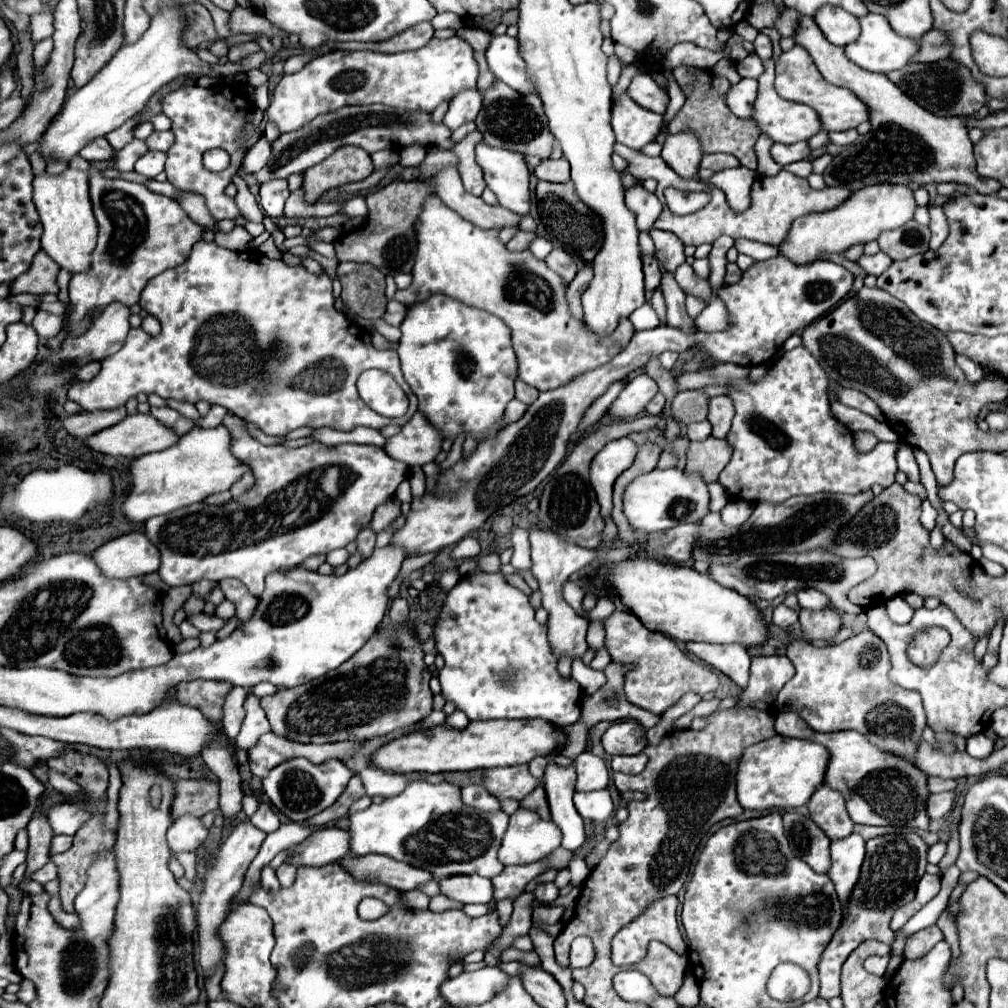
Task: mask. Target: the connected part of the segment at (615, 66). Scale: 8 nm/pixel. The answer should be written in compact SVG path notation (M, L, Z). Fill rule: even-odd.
M610 57L610 61L608 61L608 81L610 81L610 85L616 85L616 81L620 77L620 69L622 69L620 59L618 57Z

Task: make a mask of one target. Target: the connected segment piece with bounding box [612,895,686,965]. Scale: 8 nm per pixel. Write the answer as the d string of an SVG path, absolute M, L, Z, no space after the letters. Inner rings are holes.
M674 895L658 899L638 919L634 919L630 925L620 929L618 935L612 939L614 965L636 965L638 961L642 961L642 957L646 957L646 949L652 939L662 941L664 945L674 949L678 955L686 955L686 943L682 941L682 935L680 935L680 929L676 923L676 909L678 909L678 899Z

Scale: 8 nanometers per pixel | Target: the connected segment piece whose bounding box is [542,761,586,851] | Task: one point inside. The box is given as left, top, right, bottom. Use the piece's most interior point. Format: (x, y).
(559, 781)

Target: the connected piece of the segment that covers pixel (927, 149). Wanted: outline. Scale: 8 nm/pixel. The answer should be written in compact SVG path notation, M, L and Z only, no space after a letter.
M802 17L796 37L794 41L798 45L802 45L810 57L814 59L818 71L822 73L822 77L828 83L840 85L850 89L864 105L868 105L868 115L870 115L870 133L866 133L862 137L860 143L854 143L850 149L844 149L838 157L834 157L834 163L824 171L824 181L828 187L838 187L838 185L846 185L848 189L856 191L862 189L866 185L874 185L874 183L904 183L904 185L926 185L926 183L942 183L942 181L954 181L954 183L962 183L968 185L972 189L976 189L982 195L994 195L1002 185L996 179L984 179L978 175L976 171L976 163L974 163L974 153L972 153L972 141L968 139L968 129L964 125L964 119L960 117L938 117L926 109L922 109L918 103L914 103L910 97L906 97L884 73L870 73L860 69L858 65L854 65L846 55L842 47L832 45L830 41L826 41L824 33L818 29L818 25L814 23L812 17Z

